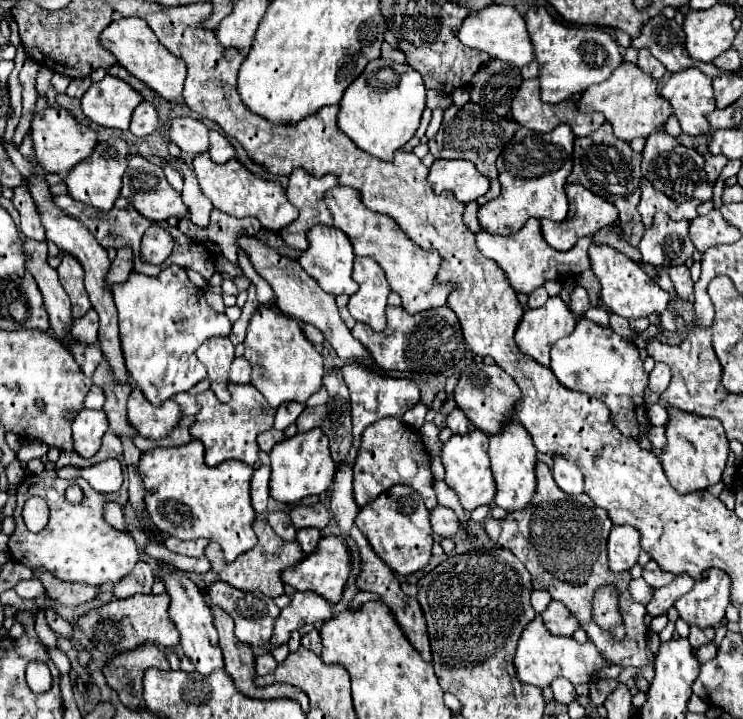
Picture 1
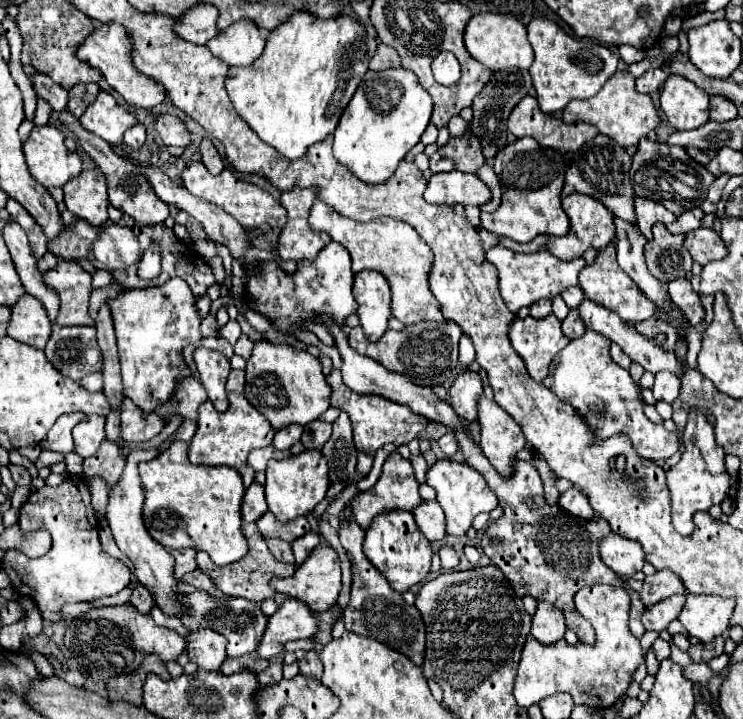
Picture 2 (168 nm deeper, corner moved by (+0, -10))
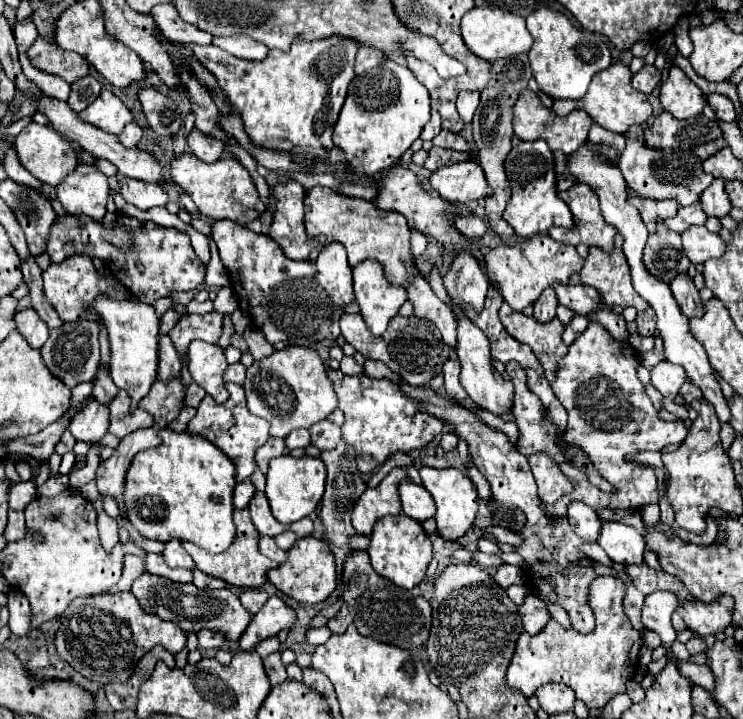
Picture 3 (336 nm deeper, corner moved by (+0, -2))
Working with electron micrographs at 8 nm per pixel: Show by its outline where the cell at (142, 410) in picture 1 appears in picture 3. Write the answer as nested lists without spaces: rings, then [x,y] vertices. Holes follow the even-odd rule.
[[[119,390],[113,402],[109,404],[111,416],[109,416],[109,432],[115,434],[117,438],[125,438],[127,434],[139,430],[139,428],[149,428],[153,424],[151,414],[145,410],[131,410],[131,398],[127,392]]]

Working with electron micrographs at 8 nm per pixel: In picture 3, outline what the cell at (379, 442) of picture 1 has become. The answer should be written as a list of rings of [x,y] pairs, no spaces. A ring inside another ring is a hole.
[[[393,468],[377,488],[369,488],[361,494],[359,502],[353,508],[353,526],[357,534],[371,536],[373,524],[389,514],[401,512],[401,502],[397,494],[397,486],[401,480],[407,480],[401,468]]]

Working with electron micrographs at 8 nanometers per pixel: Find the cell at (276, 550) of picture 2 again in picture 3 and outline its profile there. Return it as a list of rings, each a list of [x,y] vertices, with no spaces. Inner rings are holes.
[[[261,538],[259,540],[259,552],[263,554],[263,556],[267,556],[267,558],[271,558],[271,560],[275,560],[275,562],[285,562],[287,560],[287,554],[275,544],[275,540],[273,538]]]

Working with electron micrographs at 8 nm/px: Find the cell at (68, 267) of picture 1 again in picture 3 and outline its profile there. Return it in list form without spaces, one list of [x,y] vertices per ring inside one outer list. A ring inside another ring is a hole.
[[[75,254],[59,264],[51,262],[49,268],[43,272],[43,292],[45,292],[47,302],[57,310],[63,322],[75,322],[79,318],[95,320],[97,318],[95,312],[83,310],[83,302],[93,302],[101,294],[105,294],[107,298],[115,298],[115,300],[129,298],[129,290],[121,282],[117,282],[113,276],[99,276],[95,272],[95,266],[91,264],[91,258],[87,254]]]

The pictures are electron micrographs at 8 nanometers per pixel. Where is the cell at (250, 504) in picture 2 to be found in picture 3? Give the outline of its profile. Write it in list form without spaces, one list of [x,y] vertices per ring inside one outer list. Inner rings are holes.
[[[251,480],[239,482],[239,484],[235,486],[235,490],[233,490],[233,506],[235,506],[237,510],[247,508],[247,504],[249,504],[249,500],[251,500],[253,494],[255,494],[255,486],[251,484]]]

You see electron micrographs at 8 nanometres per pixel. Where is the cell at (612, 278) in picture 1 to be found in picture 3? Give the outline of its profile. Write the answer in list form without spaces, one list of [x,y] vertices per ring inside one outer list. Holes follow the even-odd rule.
[[[615,236],[613,252],[589,248],[589,256],[581,268],[581,282],[599,290],[599,296],[607,306],[635,306],[637,310],[649,308],[649,304],[635,294],[627,260],[623,258],[623,238]]]

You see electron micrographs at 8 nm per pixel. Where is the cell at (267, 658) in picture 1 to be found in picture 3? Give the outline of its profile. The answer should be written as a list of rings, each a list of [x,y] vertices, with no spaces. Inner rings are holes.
[[[273,652],[269,654],[267,658],[263,658],[263,664],[265,664],[265,672],[269,676],[269,682],[273,686],[277,684],[283,684],[287,680],[287,674],[285,674],[285,666],[281,662],[281,654],[279,652]]]

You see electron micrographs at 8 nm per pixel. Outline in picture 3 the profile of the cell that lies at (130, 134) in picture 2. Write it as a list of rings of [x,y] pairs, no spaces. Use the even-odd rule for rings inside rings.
[[[129,122],[117,138],[119,138],[119,142],[125,148],[135,148],[139,144],[139,140],[141,140],[141,128],[139,128],[139,124],[137,122]]]

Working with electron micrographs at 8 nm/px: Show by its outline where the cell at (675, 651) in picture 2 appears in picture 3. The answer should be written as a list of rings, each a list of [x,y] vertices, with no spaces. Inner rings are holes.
[[[653,592],[645,598],[643,606],[643,624],[657,632],[663,644],[671,646],[675,642],[675,628],[671,626],[671,614],[677,608],[677,598],[671,592]]]

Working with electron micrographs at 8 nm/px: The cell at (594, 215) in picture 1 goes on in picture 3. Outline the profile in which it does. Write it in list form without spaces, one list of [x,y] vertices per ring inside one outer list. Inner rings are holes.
[[[575,184],[569,190],[559,192],[559,198],[573,212],[575,224],[571,230],[551,236],[563,244],[573,244],[573,246],[585,244],[585,246],[597,246],[603,252],[611,252],[617,230],[603,220],[595,192],[589,186]]]

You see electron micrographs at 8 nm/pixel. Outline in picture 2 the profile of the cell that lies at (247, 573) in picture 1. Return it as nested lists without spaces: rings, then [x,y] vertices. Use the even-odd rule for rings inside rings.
[[[243,524],[243,536],[249,542],[249,554],[243,556],[239,562],[227,564],[227,566],[221,568],[221,566],[215,566],[211,562],[209,554],[197,552],[197,568],[207,572],[207,576],[215,582],[215,586],[223,594],[227,594],[227,596],[241,596],[241,598],[247,598],[247,600],[251,600],[255,604],[261,604],[263,600],[275,596],[275,590],[269,586],[269,580],[271,578],[289,578],[291,574],[295,574],[297,568],[295,568],[295,564],[285,564],[285,562],[275,560],[275,556],[269,552],[265,538],[259,534],[255,524]]]

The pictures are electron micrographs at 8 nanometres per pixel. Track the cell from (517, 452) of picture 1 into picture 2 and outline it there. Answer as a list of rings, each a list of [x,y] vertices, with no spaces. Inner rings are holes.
[[[481,396],[477,408],[481,424],[481,450],[495,470],[503,474],[503,478],[511,478],[511,466],[517,462],[515,454],[525,448],[523,432],[495,400]]]

